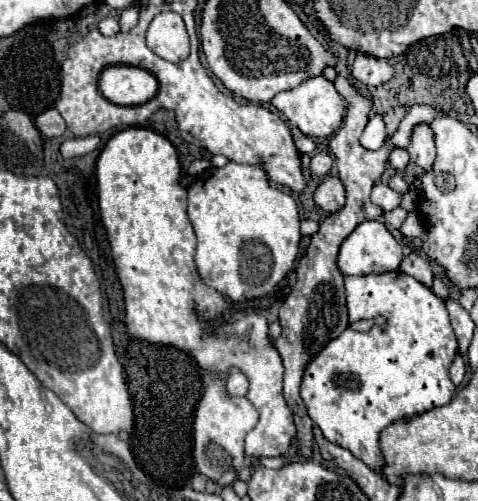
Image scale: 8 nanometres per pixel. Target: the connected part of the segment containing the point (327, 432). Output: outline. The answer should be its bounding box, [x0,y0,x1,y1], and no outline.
[301,270,457,472]

